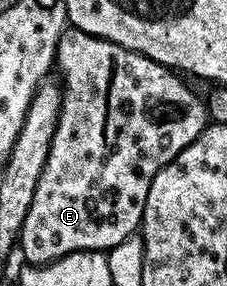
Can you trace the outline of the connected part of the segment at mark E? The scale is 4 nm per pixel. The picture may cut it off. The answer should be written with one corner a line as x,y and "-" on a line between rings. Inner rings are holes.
66,28
59,40
59,46
55,52
55,65
58,76
61,78
63,90
63,102
57,119
57,131
53,135
53,143
49,147
49,159
45,159
45,171
41,171
41,179
37,183
37,191
33,191
33,203
29,207
29,215
25,215
23,229
19,233
18,248
23,248
23,261
28,265
48,265
71,252
93,252
95,250
110,251
117,247
126,237
132,236
140,228
143,212
145,211
145,199
149,195
151,180
177,156
201,131
209,124
207,107
202,96
198,97
184,78
176,70
168,69
167,66
157,63
140,53
129,51
112,41
106,41
100,37
89,35
80,29

